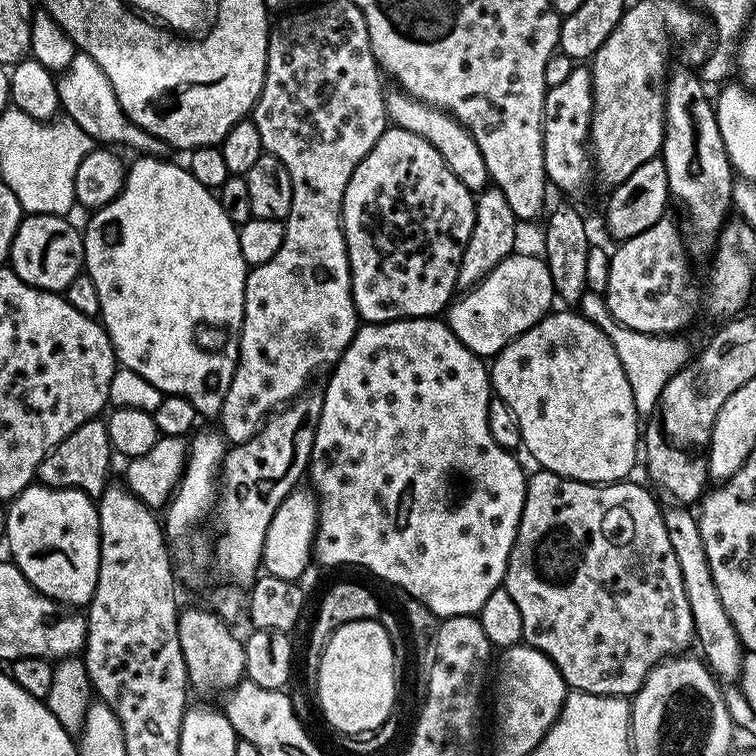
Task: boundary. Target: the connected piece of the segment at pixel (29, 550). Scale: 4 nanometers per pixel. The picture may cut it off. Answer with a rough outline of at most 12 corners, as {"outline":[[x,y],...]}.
{"outline":[[33,482],[7,505],[11,563],[59,604],[98,582],[97,501]]}

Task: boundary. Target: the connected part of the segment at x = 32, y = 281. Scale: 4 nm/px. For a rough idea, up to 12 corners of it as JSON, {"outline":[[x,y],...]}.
{"outline":[[29,213],[9,267],[63,293],[81,275],[84,240],[67,217]]}

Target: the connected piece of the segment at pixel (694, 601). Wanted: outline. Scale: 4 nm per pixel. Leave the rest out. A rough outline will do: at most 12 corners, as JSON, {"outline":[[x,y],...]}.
{"outline":[[663,509],[694,618],[694,640],[721,681],[736,682],[745,647],[722,610],[699,519]]}

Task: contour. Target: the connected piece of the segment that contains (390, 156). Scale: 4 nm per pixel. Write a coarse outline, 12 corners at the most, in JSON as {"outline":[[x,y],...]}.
{"outline":[[385,128],[340,217],[363,323],[452,303],[474,193]]}

